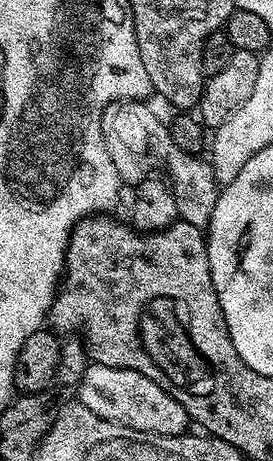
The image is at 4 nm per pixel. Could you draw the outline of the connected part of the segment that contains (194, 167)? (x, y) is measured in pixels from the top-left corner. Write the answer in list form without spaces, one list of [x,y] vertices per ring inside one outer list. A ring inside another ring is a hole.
[[[120,99],[119,102],[107,106],[101,117],[105,149],[109,149],[109,157],[113,157],[113,165],[117,165],[117,173],[124,184],[138,185],[154,172],[151,171],[154,167],[164,167],[171,192],[177,201],[179,219],[184,223],[206,228],[221,190],[215,171],[206,158],[177,149],[177,145],[173,145],[168,124],[162,123],[147,105],[143,101]]]

